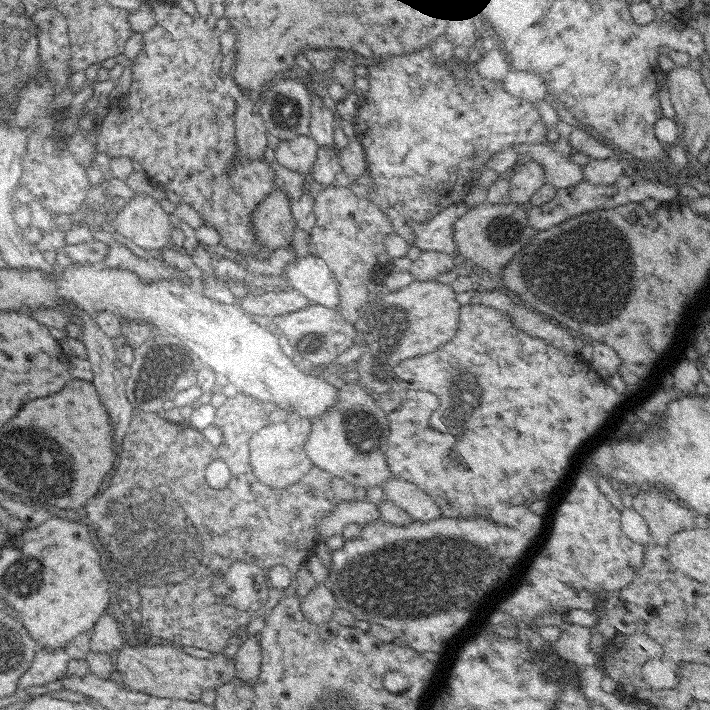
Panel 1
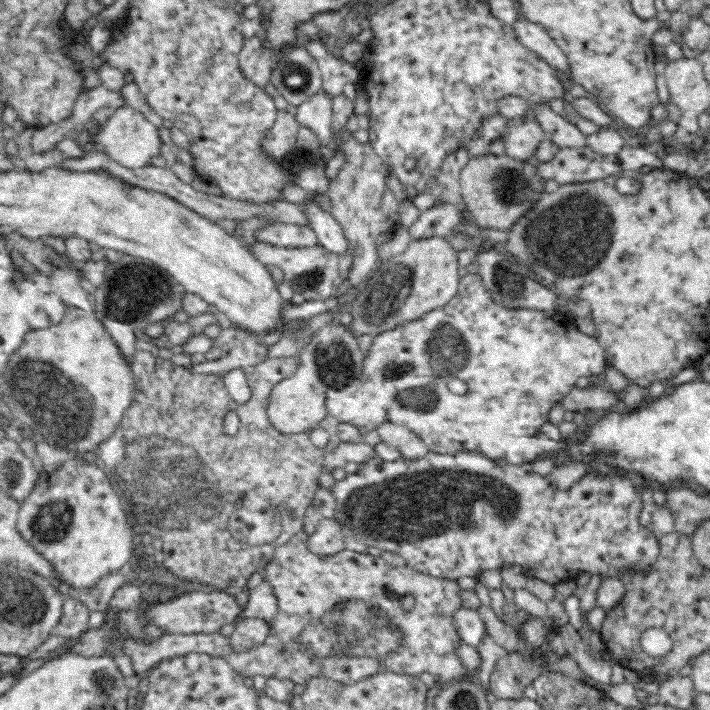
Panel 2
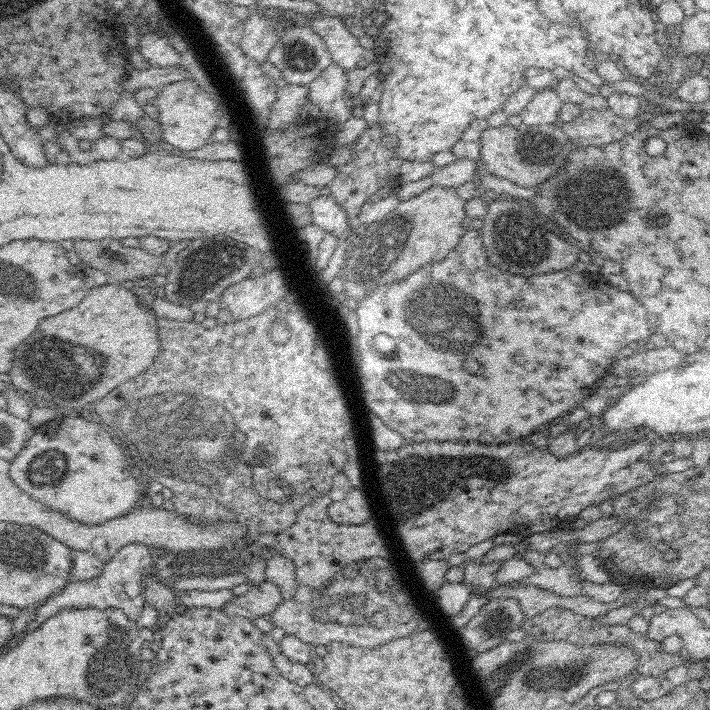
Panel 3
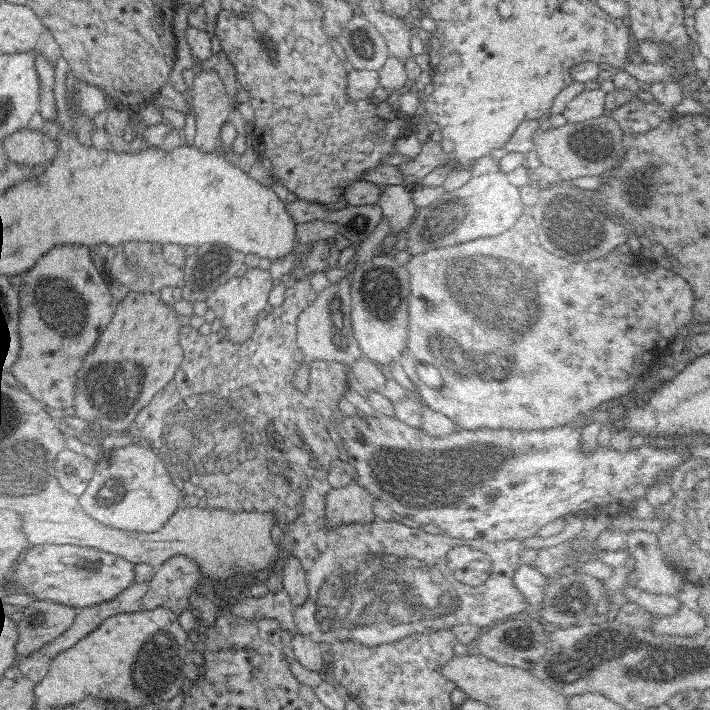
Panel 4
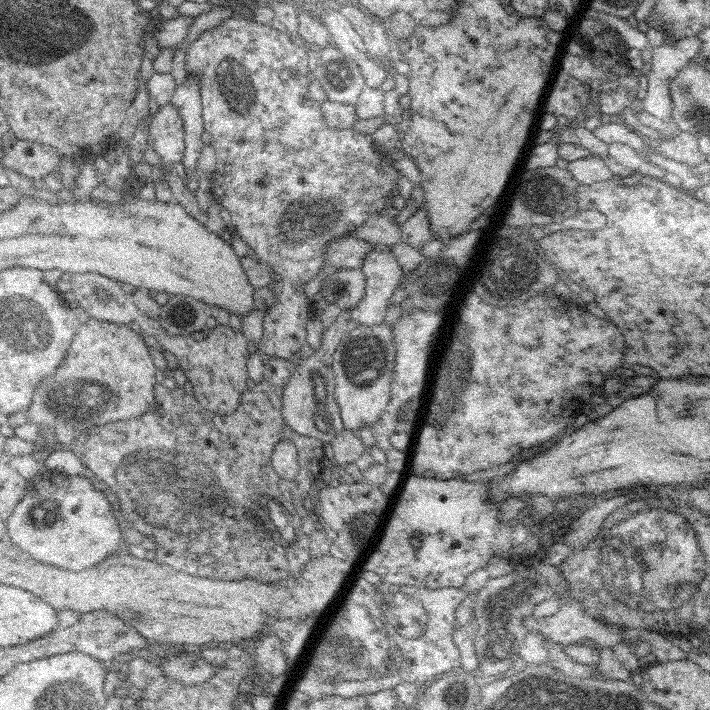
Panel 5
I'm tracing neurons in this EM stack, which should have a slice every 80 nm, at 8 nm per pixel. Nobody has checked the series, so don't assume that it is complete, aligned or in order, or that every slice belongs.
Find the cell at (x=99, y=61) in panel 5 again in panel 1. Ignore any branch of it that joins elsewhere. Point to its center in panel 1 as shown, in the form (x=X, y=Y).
(x=59, y=182)

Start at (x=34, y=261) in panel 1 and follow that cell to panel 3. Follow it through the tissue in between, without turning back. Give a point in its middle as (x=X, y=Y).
(x=10, y=113)

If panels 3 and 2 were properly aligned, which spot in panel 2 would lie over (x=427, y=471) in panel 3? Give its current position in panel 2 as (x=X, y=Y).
(x=445, y=484)

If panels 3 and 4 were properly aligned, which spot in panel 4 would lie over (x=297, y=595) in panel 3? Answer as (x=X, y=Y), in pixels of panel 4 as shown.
(x=306, y=594)

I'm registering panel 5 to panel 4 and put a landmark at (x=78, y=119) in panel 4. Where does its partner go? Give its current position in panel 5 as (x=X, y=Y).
(x=27, y=173)

